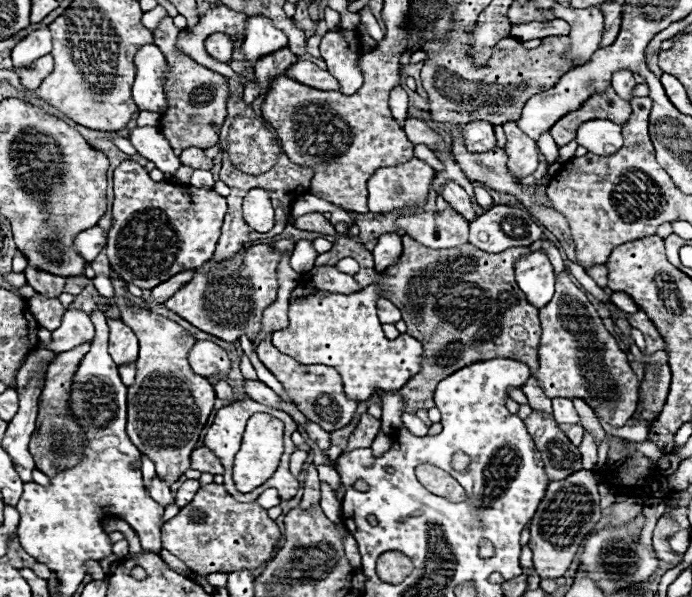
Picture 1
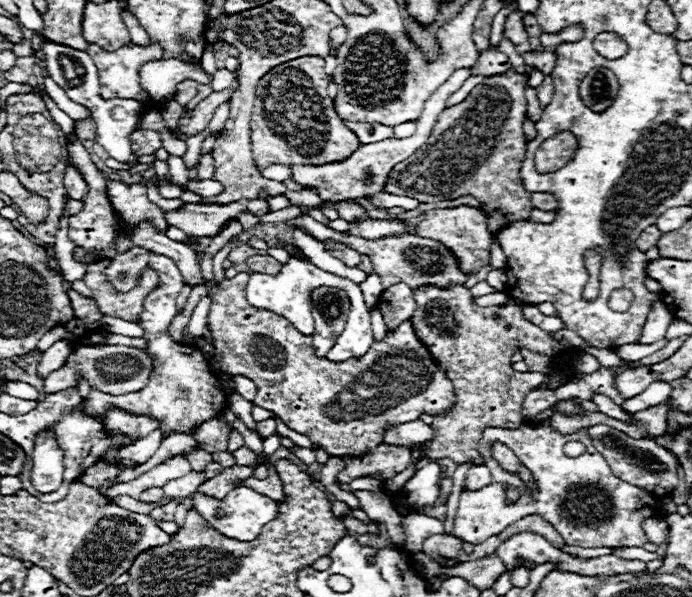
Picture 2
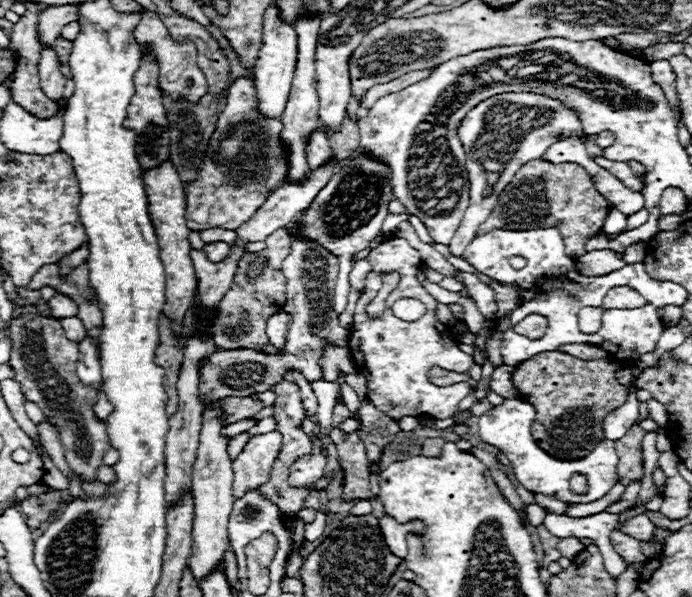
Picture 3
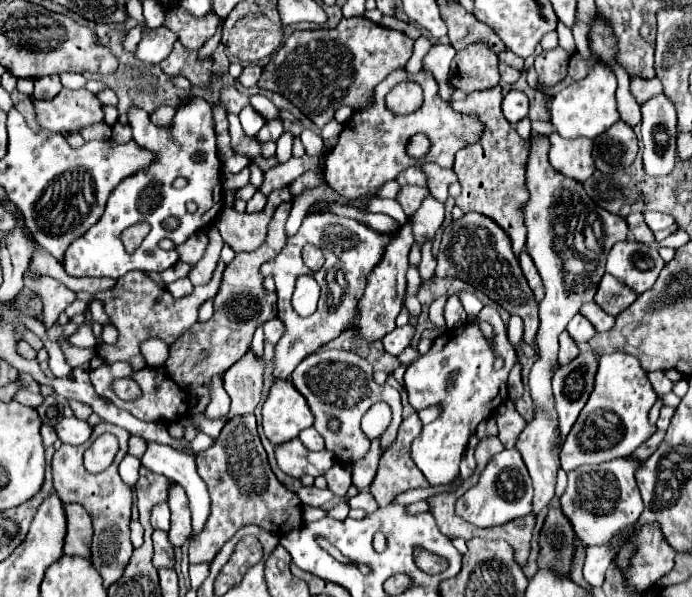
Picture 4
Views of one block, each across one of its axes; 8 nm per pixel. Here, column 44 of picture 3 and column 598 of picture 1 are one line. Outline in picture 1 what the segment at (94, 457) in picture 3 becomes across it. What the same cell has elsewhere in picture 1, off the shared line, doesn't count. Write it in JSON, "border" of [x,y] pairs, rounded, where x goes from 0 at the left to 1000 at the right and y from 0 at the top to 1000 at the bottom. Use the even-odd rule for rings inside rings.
{"border":[[[821,452],[803,466],[801,499],[780,519],[780,546],[780,616],[775,630],[789,663],[818,663],[821,670],[838,667],[882,714],[902,714],[919,690],[922,637],[905,593],[870,543],[870,533],[844,486],[827,472]]]}

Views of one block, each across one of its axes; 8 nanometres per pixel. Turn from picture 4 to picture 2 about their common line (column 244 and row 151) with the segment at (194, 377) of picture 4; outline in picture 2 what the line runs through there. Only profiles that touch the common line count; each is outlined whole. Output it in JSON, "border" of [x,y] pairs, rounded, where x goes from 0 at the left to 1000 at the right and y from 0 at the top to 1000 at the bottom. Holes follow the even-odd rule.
{"border":[[[436,94],[393,114],[370,144],[370,171],[373,168],[384,174],[367,174],[361,214],[367,271],[376,288],[390,275],[462,278],[497,268],[520,245],[520,235],[494,208],[474,164],[474,124],[468,121],[468,101],[460,94]]]}

